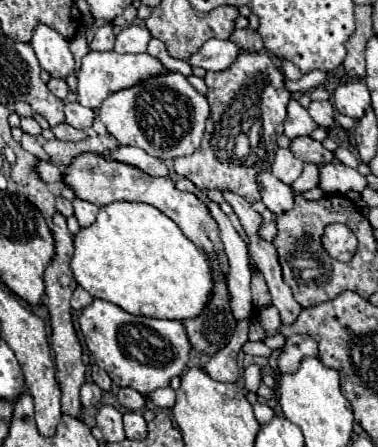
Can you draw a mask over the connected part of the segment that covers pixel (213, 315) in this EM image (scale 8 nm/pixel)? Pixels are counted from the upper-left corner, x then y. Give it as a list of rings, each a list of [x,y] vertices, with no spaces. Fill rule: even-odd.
[[[214,271],[214,291],[206,309],[196,319],[182,321],[190,345],[198,353],[214,355],[230,341],[236,321],[230,311],[230,293],[226,289],[226,279]]]

